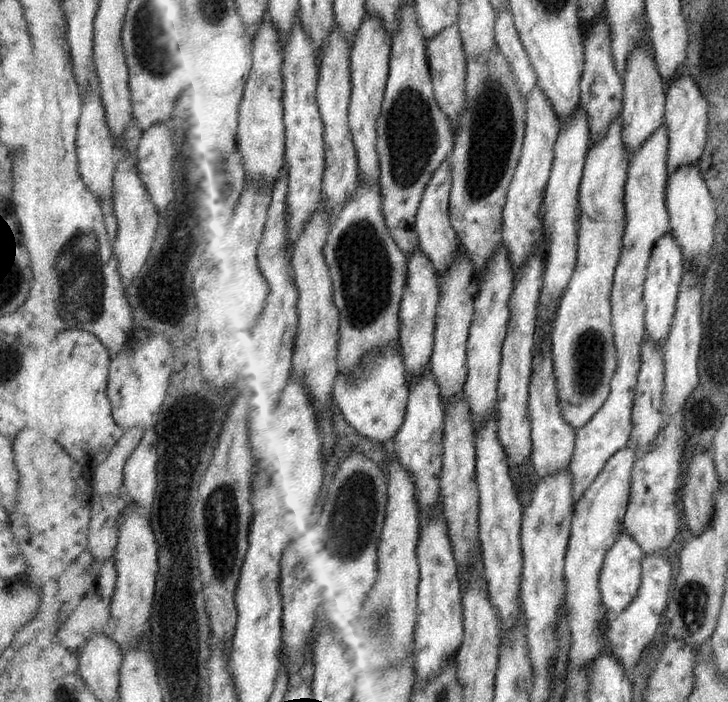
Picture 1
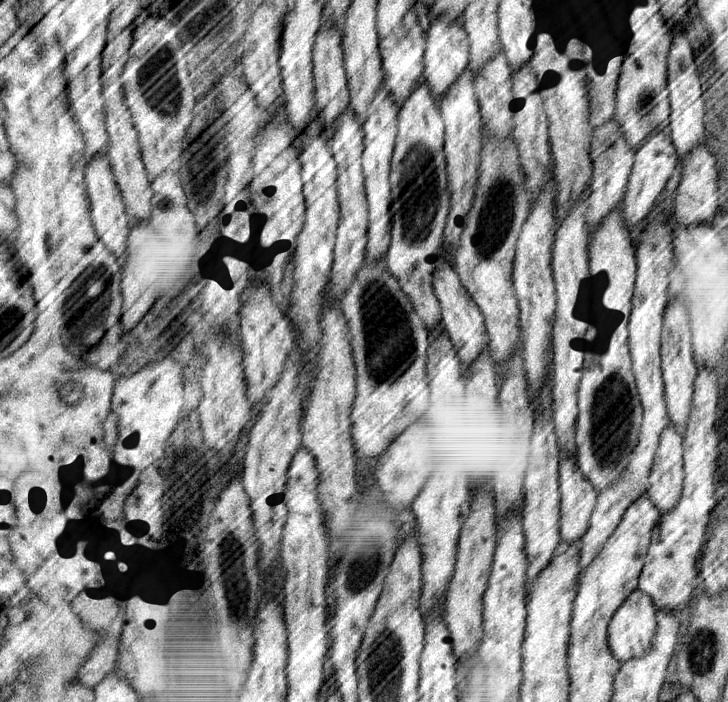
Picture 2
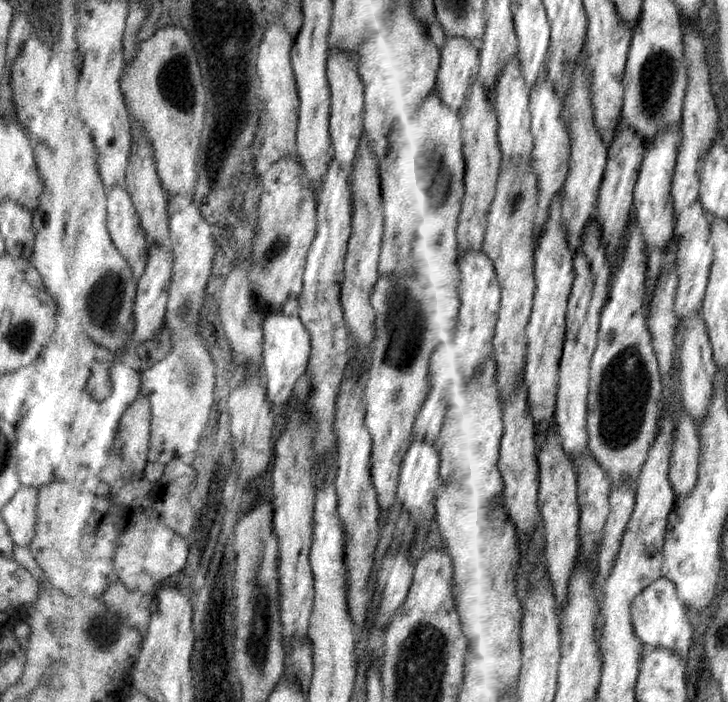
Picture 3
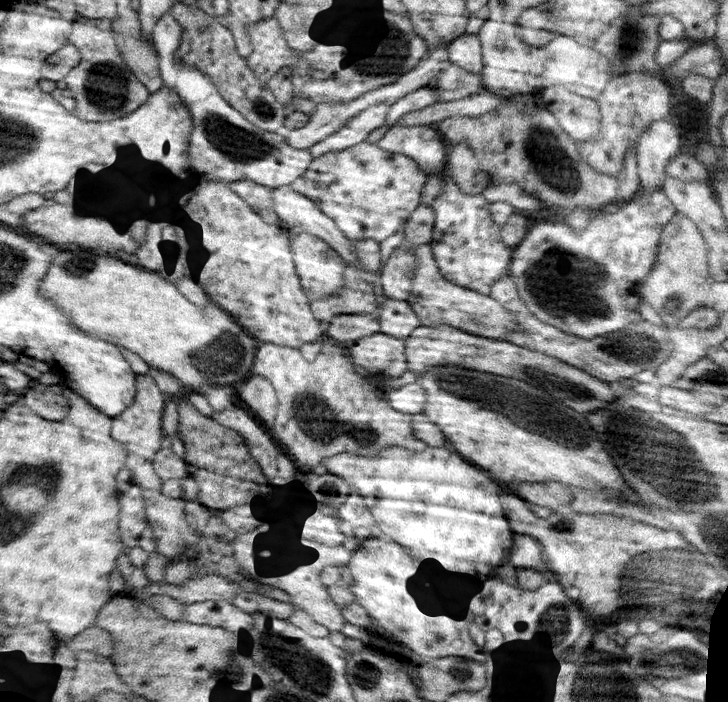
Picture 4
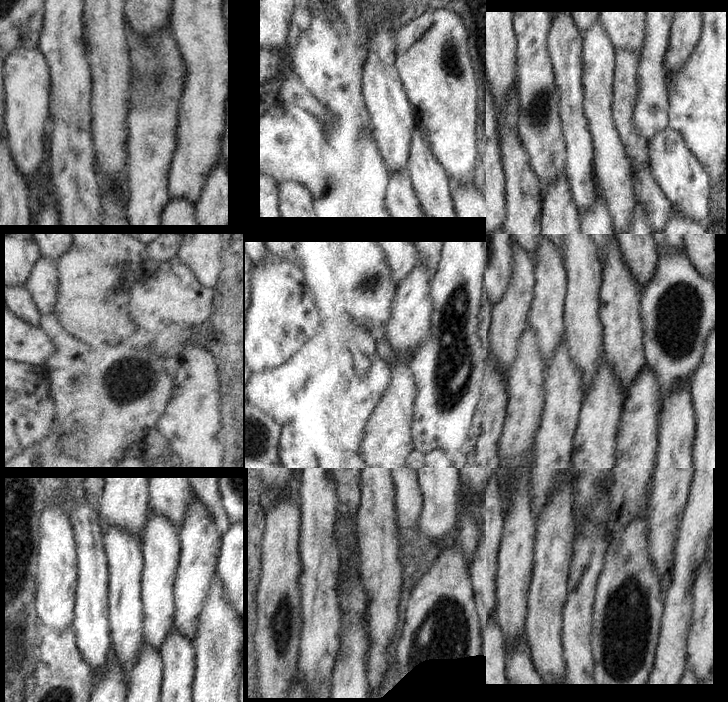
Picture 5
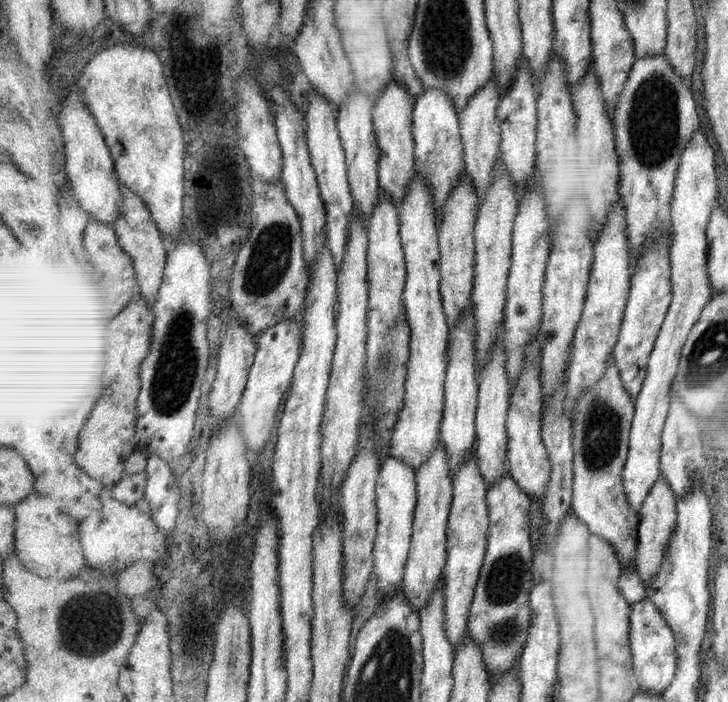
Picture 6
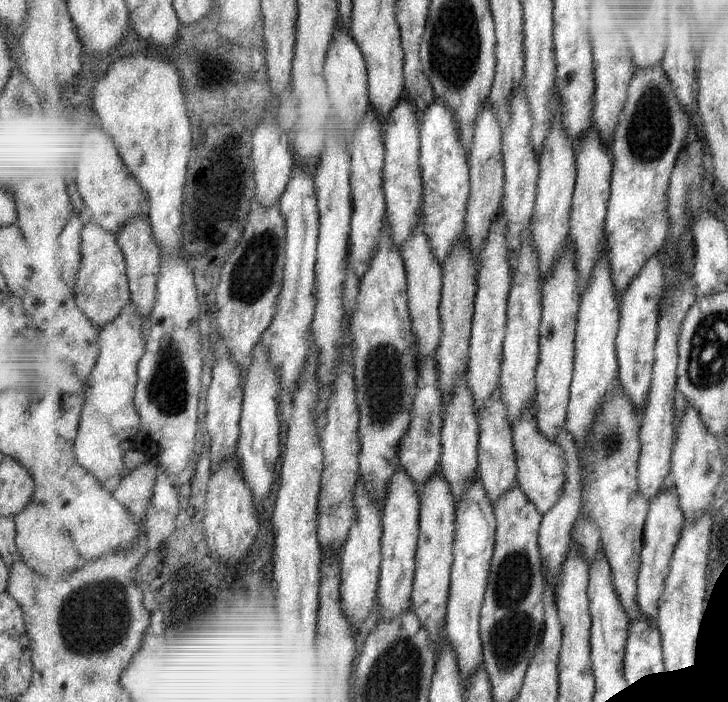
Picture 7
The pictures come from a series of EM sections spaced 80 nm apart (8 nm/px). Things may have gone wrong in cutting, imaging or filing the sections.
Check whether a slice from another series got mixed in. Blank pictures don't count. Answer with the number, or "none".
4

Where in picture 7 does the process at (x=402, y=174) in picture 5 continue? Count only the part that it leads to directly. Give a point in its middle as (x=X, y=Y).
(x=103, y=290)

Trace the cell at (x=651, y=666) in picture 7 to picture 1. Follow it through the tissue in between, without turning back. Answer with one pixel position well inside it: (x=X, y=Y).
(x=622, y=578)

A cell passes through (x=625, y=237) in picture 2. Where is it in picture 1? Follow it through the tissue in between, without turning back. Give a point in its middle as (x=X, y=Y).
(x=584, y=339)

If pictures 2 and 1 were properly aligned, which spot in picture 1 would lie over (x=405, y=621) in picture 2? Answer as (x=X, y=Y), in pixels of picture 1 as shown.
(x=406, y=572)

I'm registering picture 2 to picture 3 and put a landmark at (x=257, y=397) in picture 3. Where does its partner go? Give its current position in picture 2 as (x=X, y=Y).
(x=230, y=407)

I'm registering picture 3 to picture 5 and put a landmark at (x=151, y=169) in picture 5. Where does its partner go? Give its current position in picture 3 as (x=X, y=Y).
(x=397, y=425)

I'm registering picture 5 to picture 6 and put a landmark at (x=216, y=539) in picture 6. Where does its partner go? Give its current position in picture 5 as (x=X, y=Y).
(x=267, y=512)

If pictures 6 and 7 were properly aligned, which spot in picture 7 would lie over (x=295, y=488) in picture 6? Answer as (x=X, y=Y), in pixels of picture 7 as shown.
(x=300, y=492)

